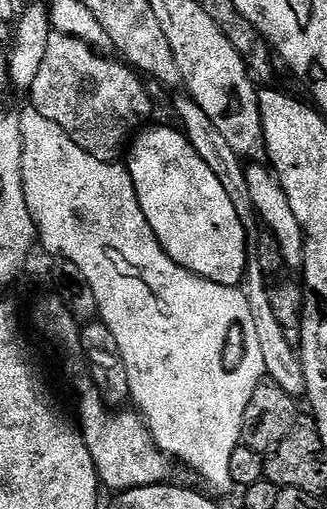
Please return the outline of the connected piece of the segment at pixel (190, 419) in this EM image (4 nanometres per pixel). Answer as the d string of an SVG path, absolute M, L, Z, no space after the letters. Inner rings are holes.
M32 107L21 110L18 126L22 136L22 186L24 187L24 199L28 203L28 211L32 215L34 225L38 228L37 240L47 249L54 253L55 258L71 260L76 263L76 267L84 273L88 285L92 287L92 292L96 297L100 319L110 328L112 335L116 335L116 343L120 347L120 355L124 359L124 367L128 367L128 387L130 388L130 401L133 408L140 414L145 426L150 430L150 439L158 446L158 452L167 458L175 457L178 461L183 461L192 472L203 477L214 489L231 488L234 485L232 475L228 471L228 463L232 459L232 451L242 444L242 420L244 411L248 408L248 399L252 399L252 391L262 384L266 377L264 367L264 355L260 351L260 339L256 339L252 323L252 307L248 303L245 292L238 287L224 287L220 283L212 283L184 267L180 267L164 251L164 247L156 239L152 227L148 227L148 219L144 219L144 211L140 207L140 199L136 199L136 187L132 183L130 170L122 163L111 163L101 161L88 151L76 147L72 143L70 136L59 127L52 119L44 119L40 111ZM239 325L246 329L246 334L242 337L242 361L234 365L234 369L226 366L226 344L230 341L230 332Z

